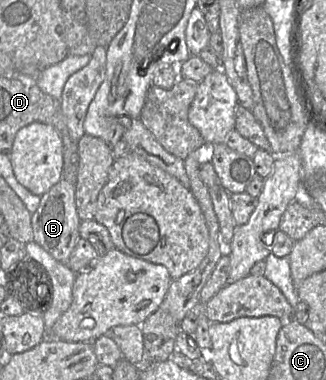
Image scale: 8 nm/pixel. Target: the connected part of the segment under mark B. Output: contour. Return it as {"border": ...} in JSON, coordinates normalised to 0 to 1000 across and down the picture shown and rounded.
{"border":[[[187,471],[132,511],[117,550],[98,563],[101,634],[120,642],[172,684],[206,695],[245,626],[248,576],[233,547],[233,492],[199,471]]]}

